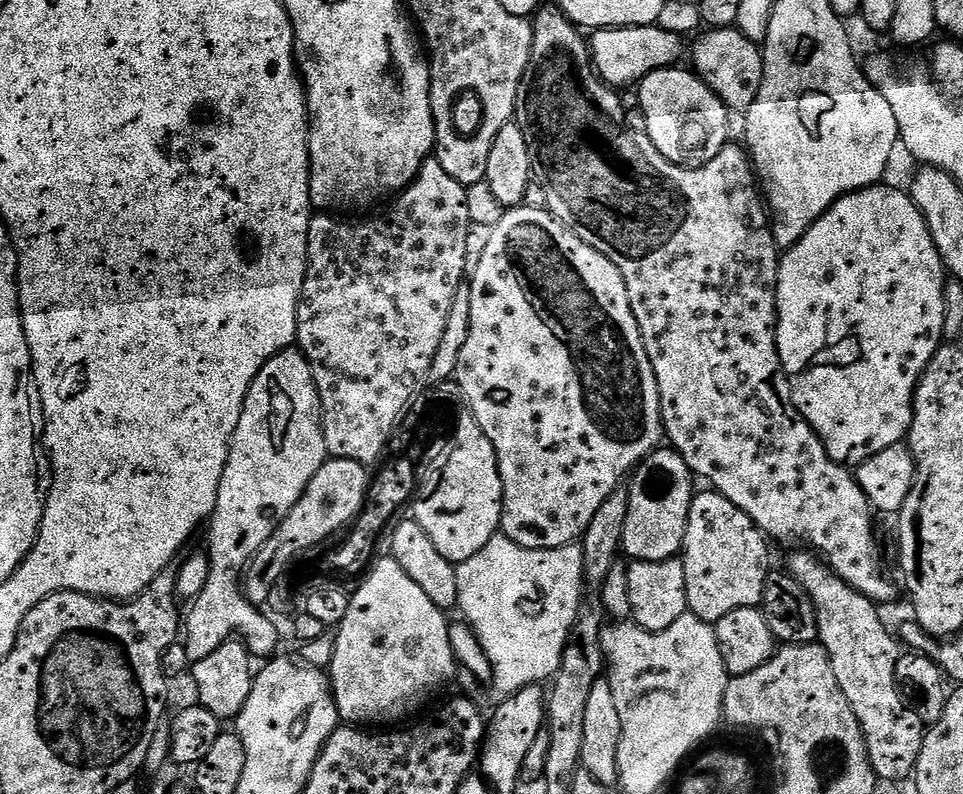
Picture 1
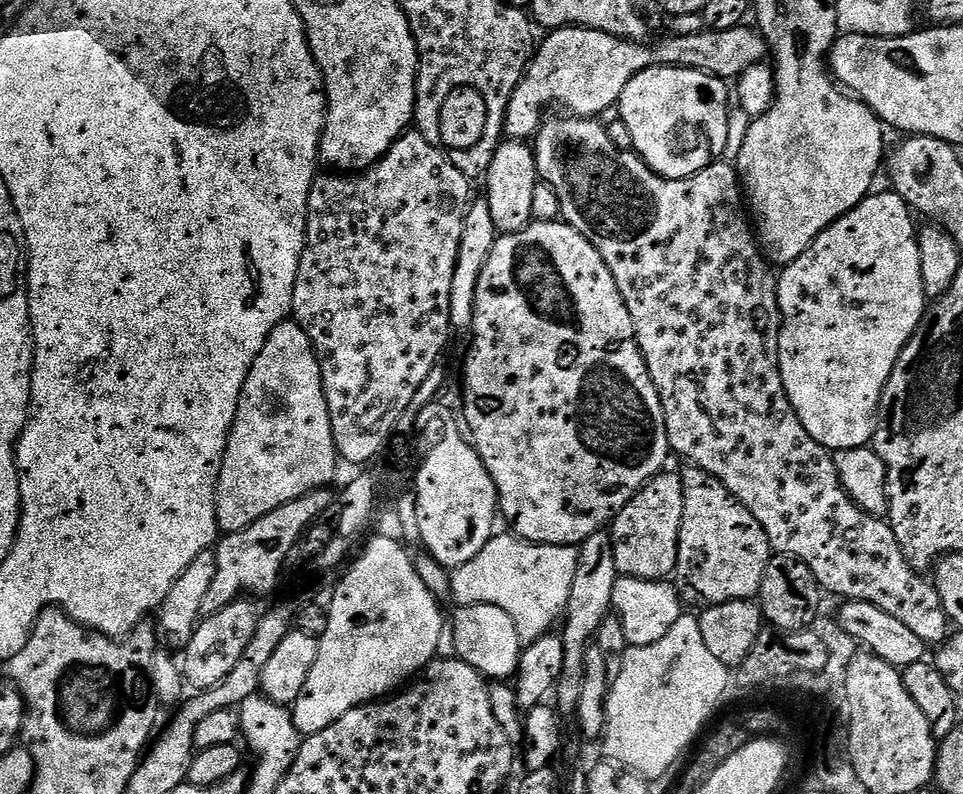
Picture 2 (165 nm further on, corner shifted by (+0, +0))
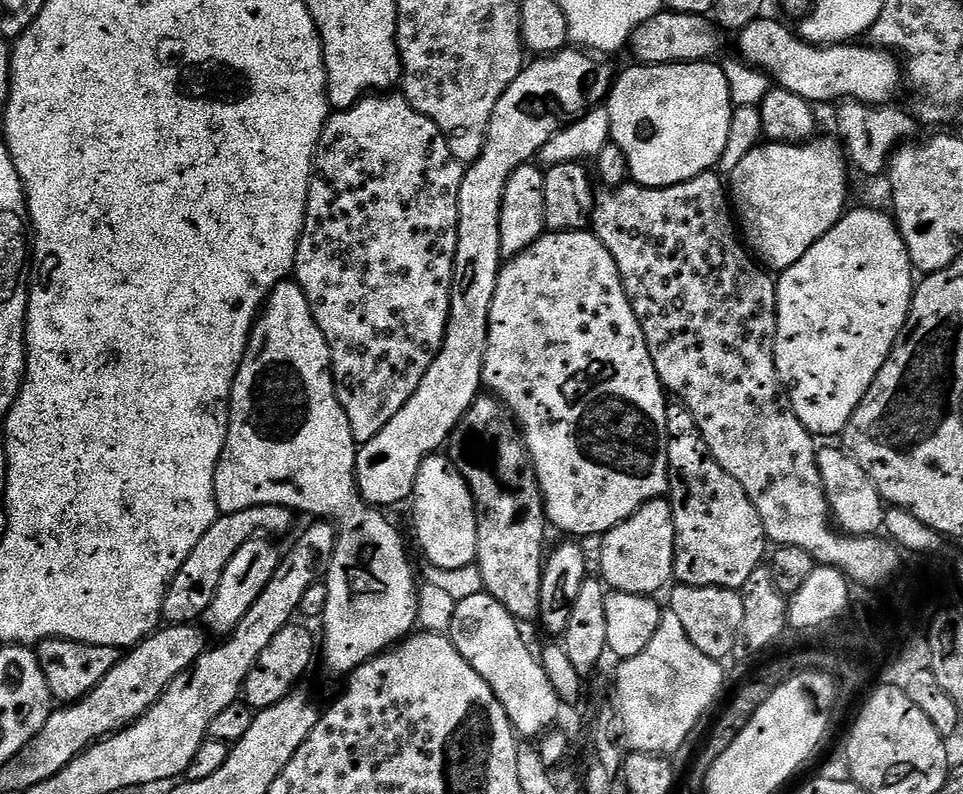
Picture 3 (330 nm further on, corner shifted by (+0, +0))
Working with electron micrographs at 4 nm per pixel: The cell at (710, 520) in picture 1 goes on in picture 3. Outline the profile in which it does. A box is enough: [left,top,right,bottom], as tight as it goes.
[666,403,770,589]

